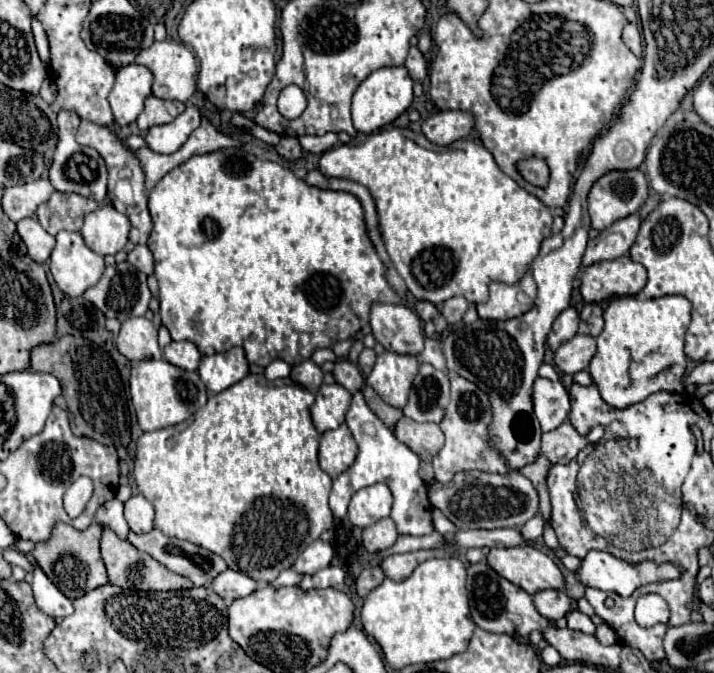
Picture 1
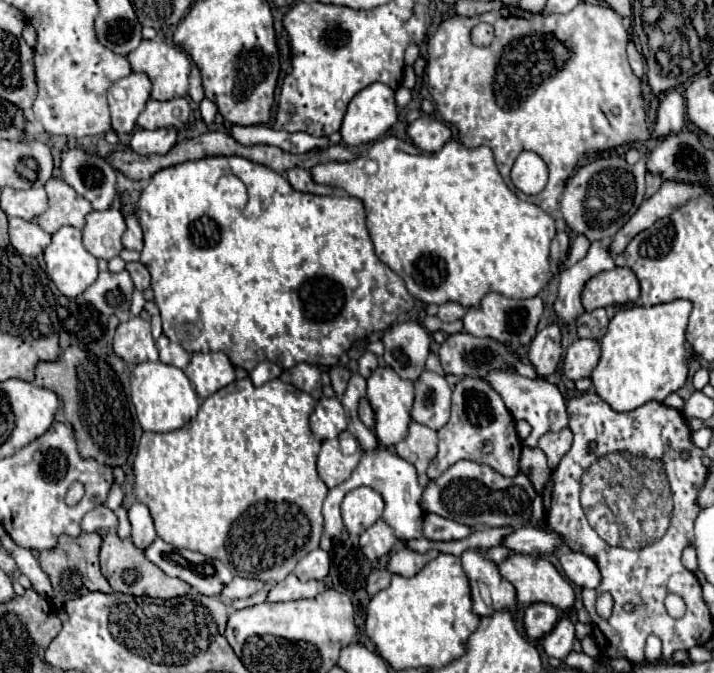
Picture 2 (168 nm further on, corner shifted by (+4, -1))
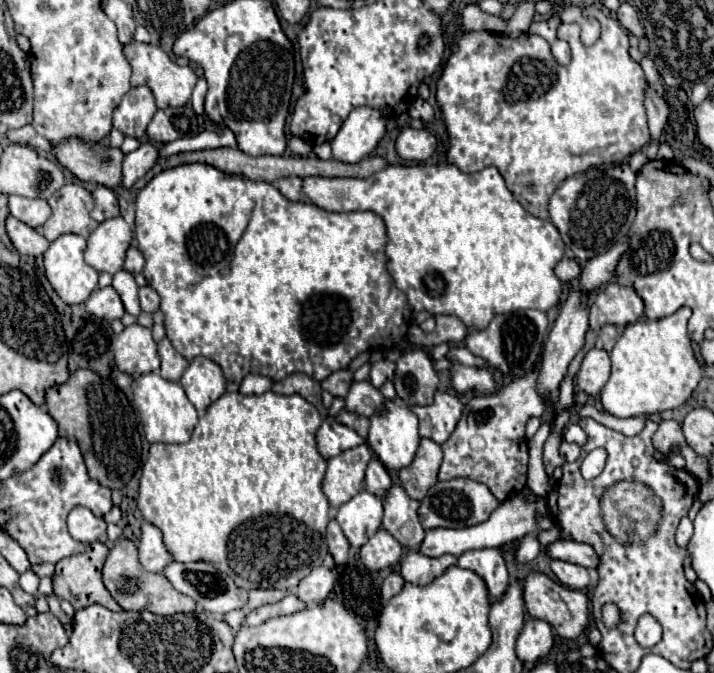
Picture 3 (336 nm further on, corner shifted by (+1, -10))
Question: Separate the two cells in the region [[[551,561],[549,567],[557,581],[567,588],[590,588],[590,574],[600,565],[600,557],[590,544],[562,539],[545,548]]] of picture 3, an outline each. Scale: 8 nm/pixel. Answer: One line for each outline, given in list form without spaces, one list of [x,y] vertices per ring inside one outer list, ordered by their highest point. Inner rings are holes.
[[[562,539],[545,548],[550,559],[565,560],[584,568],[595,571],[600,565],[600,557],[590,544],[576,542],[576,540]]]
[[[551,559],[549,567],[557,581],[567,588],[583,590],[590,588],[593,584],[593,582],[590,584],[590,574],[593,574],[593,572],[584,568],[584,566],[565,562],[565,560]]]

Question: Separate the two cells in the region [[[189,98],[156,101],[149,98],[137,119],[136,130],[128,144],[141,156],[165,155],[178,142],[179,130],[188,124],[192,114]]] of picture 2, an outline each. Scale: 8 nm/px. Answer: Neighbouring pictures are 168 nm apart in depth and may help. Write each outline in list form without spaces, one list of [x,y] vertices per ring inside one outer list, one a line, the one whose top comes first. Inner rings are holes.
[[[149,98],[137,119],[136,126],[143,129],[160,129],[162,127],[178,127],[182,129],[188,124],[192,114],[189,98],[170,99],[169,101],[156,101]]]
[[[162,127],[160,129],[136,128],[128,144],[133,153],[141,156],[165,155],[178,142],[178,127]]]

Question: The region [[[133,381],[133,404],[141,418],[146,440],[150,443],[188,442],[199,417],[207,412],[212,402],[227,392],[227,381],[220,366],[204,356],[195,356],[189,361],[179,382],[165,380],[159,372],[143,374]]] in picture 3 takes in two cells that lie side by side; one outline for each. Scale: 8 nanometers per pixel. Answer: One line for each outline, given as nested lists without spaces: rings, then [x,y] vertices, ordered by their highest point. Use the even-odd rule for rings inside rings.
[[[195,356],[189,361],[179,384],[200,416],[207,412],[212,402],[227,392],[227,381],[220,366],[204,356]]]
[[[149,372],[136,377],[131,384],[133,404],[141,418],[146,440],[150,443],[188,442],[199,421],[199,413],[194,408],[184,388],[179,382],[171,382],[160,376],[159,372]]]

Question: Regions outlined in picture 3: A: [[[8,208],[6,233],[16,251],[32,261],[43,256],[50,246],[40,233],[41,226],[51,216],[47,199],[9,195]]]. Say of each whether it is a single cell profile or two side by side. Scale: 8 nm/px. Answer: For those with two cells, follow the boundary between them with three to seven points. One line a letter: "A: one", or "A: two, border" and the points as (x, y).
A: two, border (9, 214), (11, 213), (21, 221), (39, 230)

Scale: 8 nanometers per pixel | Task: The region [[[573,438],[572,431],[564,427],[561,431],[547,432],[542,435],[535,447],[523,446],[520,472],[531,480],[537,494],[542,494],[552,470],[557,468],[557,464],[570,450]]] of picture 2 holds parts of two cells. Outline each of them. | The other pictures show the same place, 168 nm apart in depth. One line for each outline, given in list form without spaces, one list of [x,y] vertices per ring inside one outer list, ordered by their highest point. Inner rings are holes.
[[[564,427],[561,431],[547,432],[542,435],[535,447],[545,453],[549,467],[555,470],[557,464],[561,462],[563,456],[570,450],[573,438],[572,431],[568,427]]]
[[[523,446],[520,456],[520,472],[527,475],[528,479],[531,480],[535,492],[542,494],[546,483],[549,482],[552,469],[541,449]]]

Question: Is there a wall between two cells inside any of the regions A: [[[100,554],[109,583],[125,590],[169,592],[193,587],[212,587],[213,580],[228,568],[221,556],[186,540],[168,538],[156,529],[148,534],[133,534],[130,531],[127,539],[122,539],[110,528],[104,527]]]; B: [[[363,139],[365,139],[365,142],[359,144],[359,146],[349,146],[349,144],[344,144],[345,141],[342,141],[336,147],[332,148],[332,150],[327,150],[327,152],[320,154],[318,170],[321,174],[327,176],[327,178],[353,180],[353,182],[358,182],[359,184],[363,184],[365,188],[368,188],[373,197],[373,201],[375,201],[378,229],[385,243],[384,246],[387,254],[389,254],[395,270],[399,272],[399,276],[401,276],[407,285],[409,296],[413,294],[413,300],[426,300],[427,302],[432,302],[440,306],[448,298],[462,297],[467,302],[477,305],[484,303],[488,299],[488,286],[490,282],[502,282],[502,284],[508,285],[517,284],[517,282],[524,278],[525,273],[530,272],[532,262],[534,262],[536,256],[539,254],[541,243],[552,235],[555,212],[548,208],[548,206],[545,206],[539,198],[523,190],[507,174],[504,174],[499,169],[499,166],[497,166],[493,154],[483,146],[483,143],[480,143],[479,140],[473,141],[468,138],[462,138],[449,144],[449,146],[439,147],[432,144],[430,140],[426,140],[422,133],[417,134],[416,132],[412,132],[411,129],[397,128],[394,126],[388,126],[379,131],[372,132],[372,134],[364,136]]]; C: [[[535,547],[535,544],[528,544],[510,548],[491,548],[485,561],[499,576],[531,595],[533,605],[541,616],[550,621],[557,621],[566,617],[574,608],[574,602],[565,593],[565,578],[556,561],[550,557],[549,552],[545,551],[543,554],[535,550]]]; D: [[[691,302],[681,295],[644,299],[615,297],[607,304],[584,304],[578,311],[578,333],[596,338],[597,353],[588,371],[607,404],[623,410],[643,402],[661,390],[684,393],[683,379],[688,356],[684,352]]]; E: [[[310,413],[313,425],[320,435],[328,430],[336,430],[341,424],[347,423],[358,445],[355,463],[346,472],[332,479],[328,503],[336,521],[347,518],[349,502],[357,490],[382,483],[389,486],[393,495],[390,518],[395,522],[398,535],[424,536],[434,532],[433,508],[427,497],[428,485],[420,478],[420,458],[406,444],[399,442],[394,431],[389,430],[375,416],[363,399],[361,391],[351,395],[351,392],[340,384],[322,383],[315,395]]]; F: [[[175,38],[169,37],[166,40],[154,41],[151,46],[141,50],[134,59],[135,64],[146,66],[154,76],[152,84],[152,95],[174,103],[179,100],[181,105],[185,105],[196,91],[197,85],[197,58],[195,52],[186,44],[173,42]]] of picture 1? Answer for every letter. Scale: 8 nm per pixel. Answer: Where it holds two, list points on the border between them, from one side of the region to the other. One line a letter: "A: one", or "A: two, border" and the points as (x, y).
A: two, border (126, 539), (175, 573), (184, 575), (194, 586)
B: one
C: two, border (564, 591), (541, 589), (532, 597)
D: two, border (605, 304), (602, 313), (603, 327), (596, 337)
E: two, border (353, 395), (345, 414), (346, 422)
F: one

